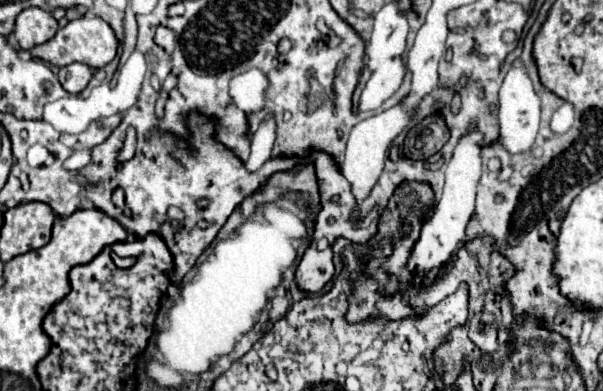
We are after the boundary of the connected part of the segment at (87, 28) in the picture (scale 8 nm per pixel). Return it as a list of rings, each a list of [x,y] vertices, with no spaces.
[[[82,16],[78,20],[72,20],[68,22],[64,28],[60,28],[56,32],[56,36],[52,40],[48,40],[46,44],[40,44],[40,46],[34,46],[30,50],[32,56],[40,58],[40,60],[46,60],[50,64],[56,64],[56,66],[68,66],[72,62],[82,62],[82,64],[88,64],[92,68],[104,68],[108,62],[114,60],[116,56],[116,48],[118,48],[118,40],[112,32],[112,28],[108,28],[108,24],[104,20],[100,20],[98,16]]]

